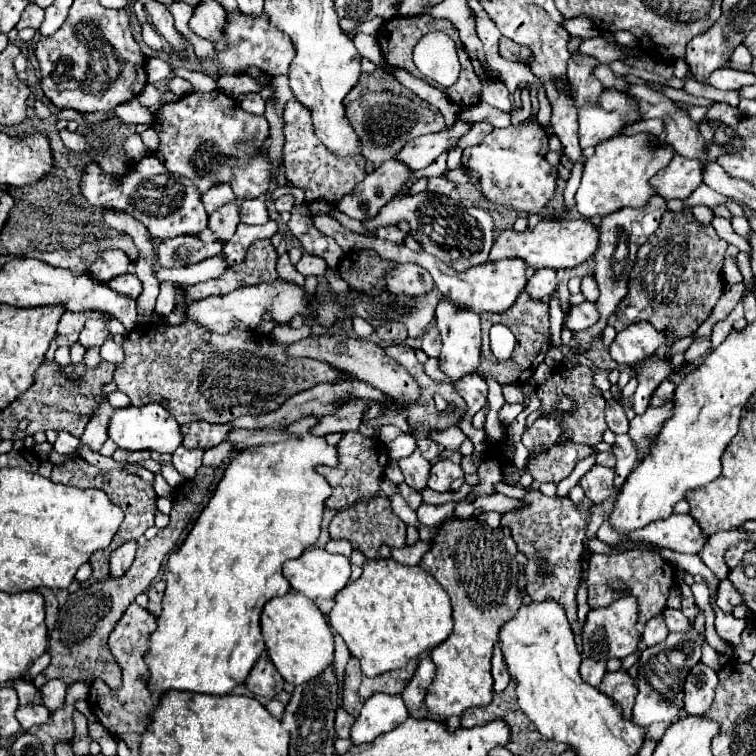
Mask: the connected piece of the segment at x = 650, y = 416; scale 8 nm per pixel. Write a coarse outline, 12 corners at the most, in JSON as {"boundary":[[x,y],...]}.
{"boundary":[[672,400],[660,408],[650,406],[630,420],[628,434],[648,454],[664,420],[672,416]]}

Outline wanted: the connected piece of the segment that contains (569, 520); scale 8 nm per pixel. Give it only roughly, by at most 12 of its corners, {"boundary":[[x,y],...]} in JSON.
{"boundary":[[528,492],[502,514],[526,594],[576,620],[590,500]]}

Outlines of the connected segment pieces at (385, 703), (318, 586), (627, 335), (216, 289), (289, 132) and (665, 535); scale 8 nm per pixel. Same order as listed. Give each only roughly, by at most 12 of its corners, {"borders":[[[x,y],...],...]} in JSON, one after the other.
{"borders":[[[372,694],[352,742],[372,742],[408,720],[402,696]],[[308,548],[284,564],[292,590],[334,598],[350,580],[350,558]],[[648,322],[616,334],[610,356],[634,366],[658,352],[668,334]],[[258,240],[240,264],[220,278],[194,284],[192,300],[228,294],[240,286],[272,284],[278,254]],[[284,106],[286,180],[332,206],[366,178],[316,140],[310,112]],[[672,514],[632,532],[660,548],[700,554],[708,542],[698,520]]]}

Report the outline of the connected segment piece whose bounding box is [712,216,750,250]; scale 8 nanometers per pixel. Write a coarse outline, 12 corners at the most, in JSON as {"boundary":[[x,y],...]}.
{"boundary":[[714,216],[712,226],[734,246],[746,246],[748,240],[738,236],[728,220]]}

